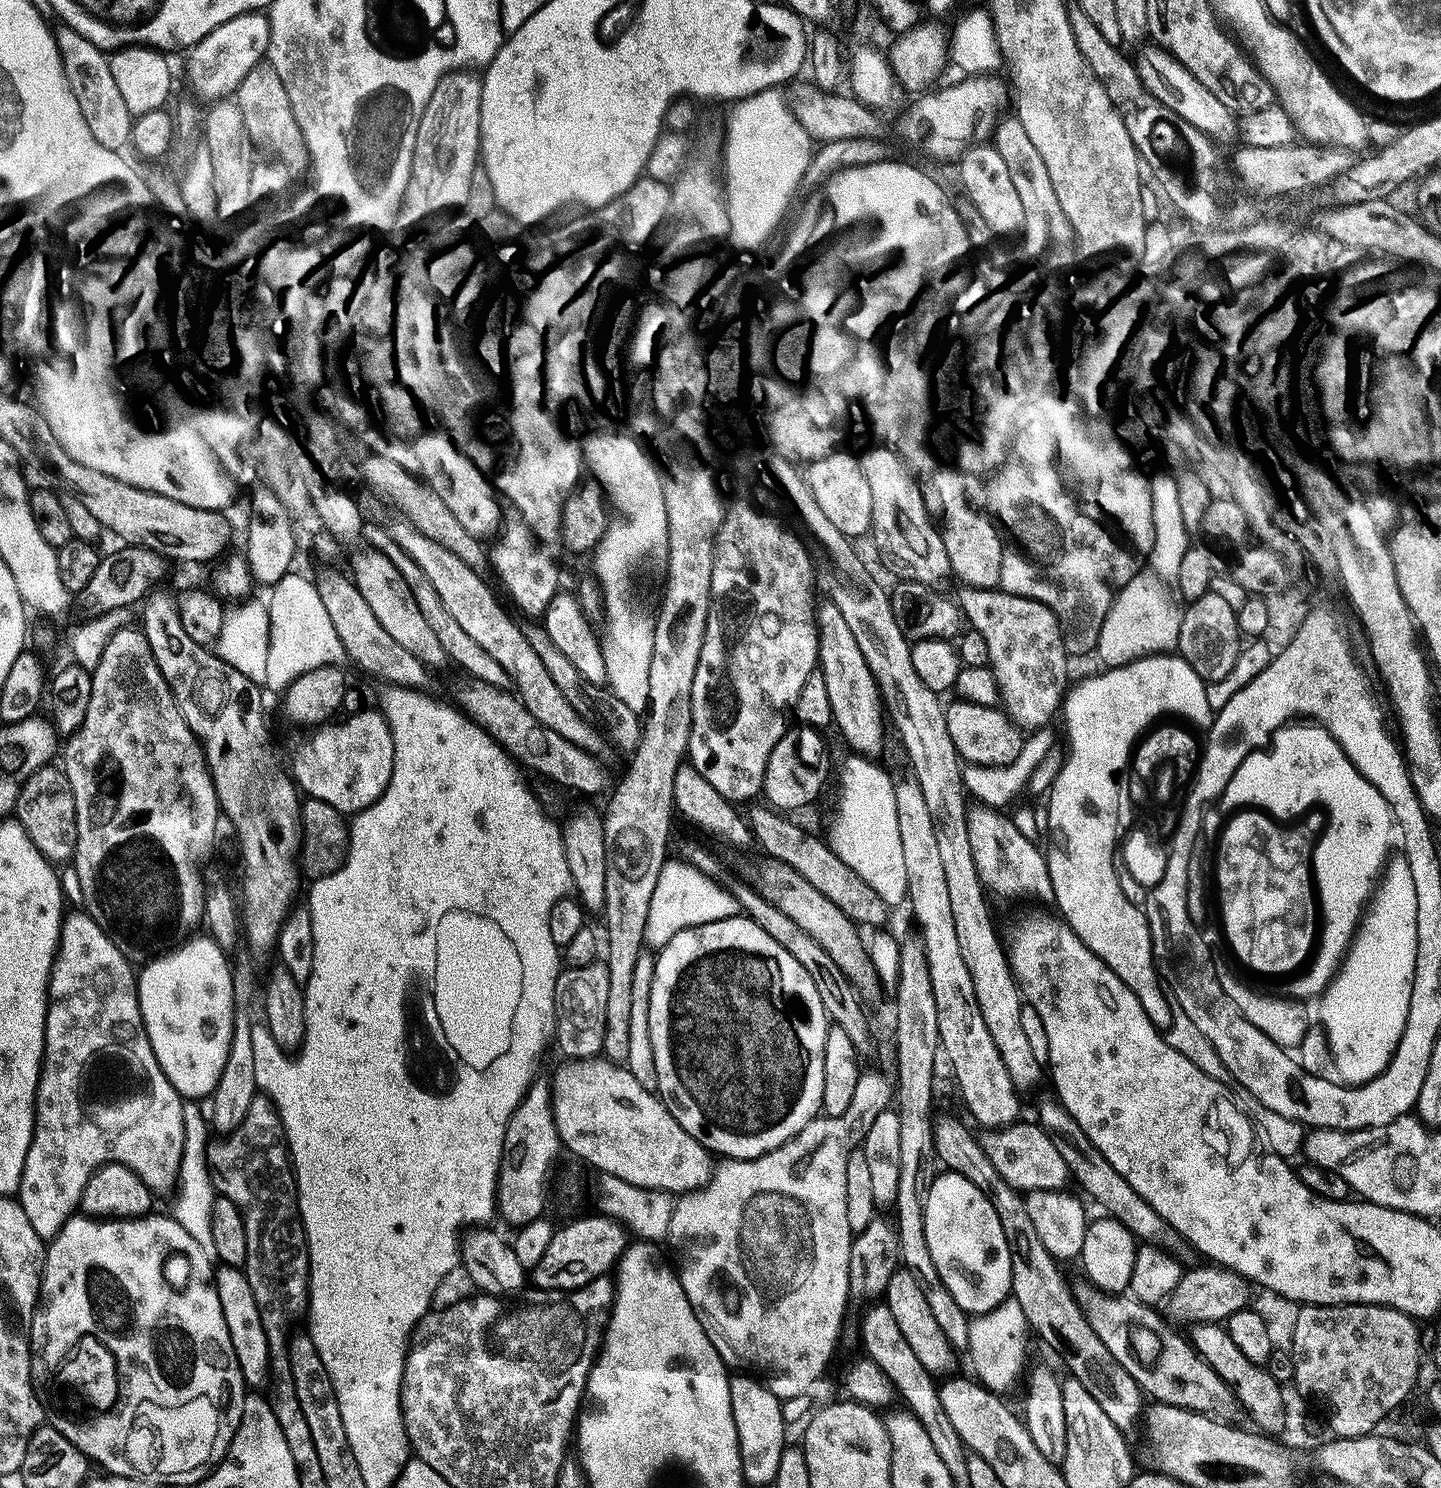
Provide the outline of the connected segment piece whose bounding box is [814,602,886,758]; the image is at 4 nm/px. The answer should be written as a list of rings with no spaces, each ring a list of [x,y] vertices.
[[[825,602],[821,608],[819,605],[814,616],[814,624],[815,627],[820,627],[818,629],[820,637],[820,662],[818,668],[825,672],[835,727],[840,727],[845,742],[852,747],[851,751],[855,755],[880,758],[880,755],[884,752],[884,718],[886,722],[886,710],[876,676],[873,675],[866,658],[862,654],[862,646],[858,646],[858,638],[854,638],[850,626],[846,626],[846,618],[842,618],[842,610],[838,610],[838,606],[834,603]]]

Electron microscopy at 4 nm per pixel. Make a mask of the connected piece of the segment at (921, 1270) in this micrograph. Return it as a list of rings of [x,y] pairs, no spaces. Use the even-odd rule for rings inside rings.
[[[933,1148],[930,1158],[922,1158],[922,1164],[918,1168],[916,1178],[904,1178],[904,1173],[899,1172],[898,1194],[894,1201],[894,1209],[898,1212],[896,1227],[900,1233],[900,1258],[905,1269],[911,1274],[918,1284],[922,1294],[925,1294],[930,1309],[934,1314],[935,1321],[940,1324],[947,1340],[955,1351],[964,1352],[969,1344],[970,1318],[966,1312],[958,1306],[950,1292],[946,1290],[945,1284],[938,1278],[937,1268],[934,1266],[933,1258],[930,1257],[929,1246],[926,1245],[924,1200],[928,1195],[928,1188],[936,1179],[940,1170],[937,1148]]]

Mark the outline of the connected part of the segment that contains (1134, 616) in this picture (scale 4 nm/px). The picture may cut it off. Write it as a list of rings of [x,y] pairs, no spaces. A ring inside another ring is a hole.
[[[1136,577],[1116,598],[1100,635],[1098,657],[1109,669],[1124,668],[1149,656],[1172,654],[1180,647],[1183,607],[1179,599],[1169,600],[1156,579]]]

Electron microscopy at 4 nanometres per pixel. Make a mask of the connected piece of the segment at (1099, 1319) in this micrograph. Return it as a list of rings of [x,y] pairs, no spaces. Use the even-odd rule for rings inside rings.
[[[1081,1282],[1080,1285],[1077,1283],[1074,1291],[1076,1300],[1086,1314],[1094,1334],[1098,1334],[1098,1338],[1102,1338],[1106,1350],[1110,1350],[1110,1354],[1114,1354],[1114,1358],[1123,1366],[1126,1374],[1130,1374],[1130,1378],[1134,1378],[1134,1382],[1138,1382],[1145,1397],[1162,1398],[1163,1403],[1175,1408],[1187,1408],[1189,1412],[1203,1412],[1206,1416],[1219,1418],[1224,1422],[1236,1422],[1239,1421],[1236,1420],[1239,1416],[1245,1415],[1245,1408],[1238,1401],[1235,1391],[1211,1368],[1185,1337],[1183,1340],[1178,1333],[1172,1332],[1171,1326],[1156,1313],[1159,1311],[1155,1307],[1141,1304],[1135,1298],[1100,1292],[1087,1282]]]

